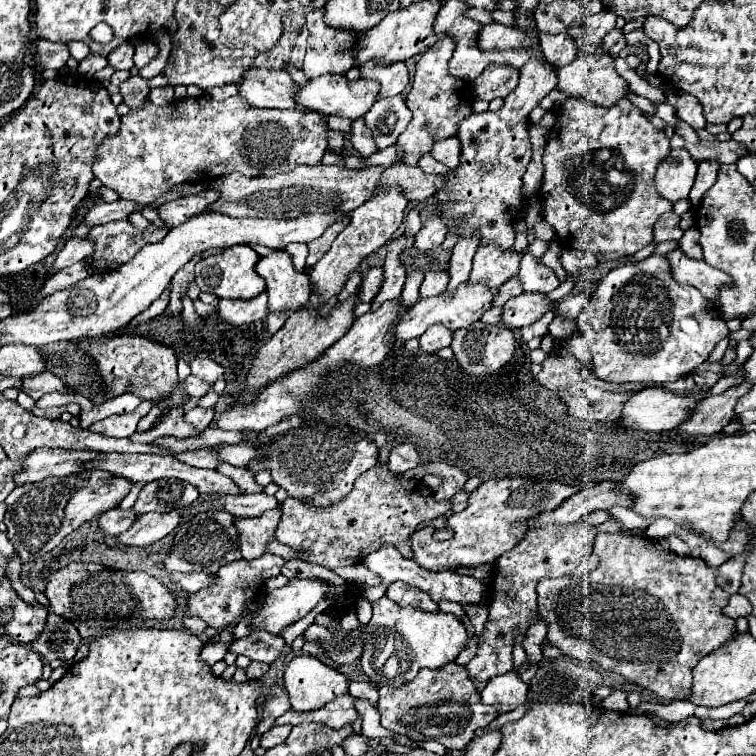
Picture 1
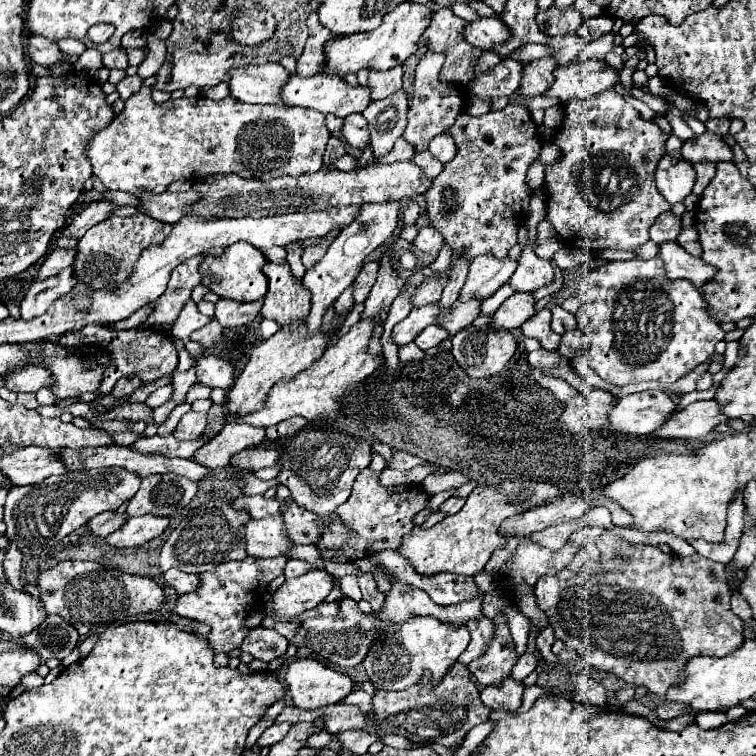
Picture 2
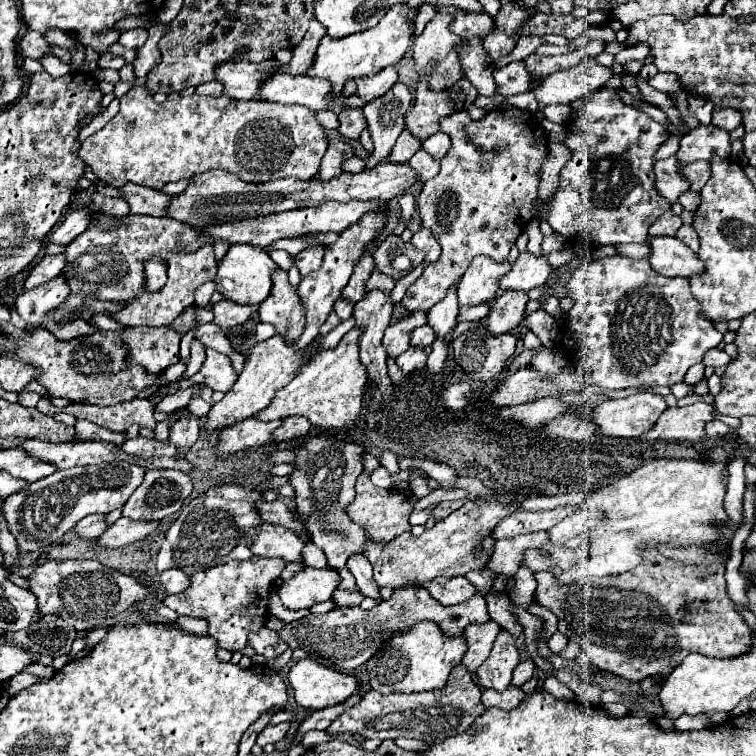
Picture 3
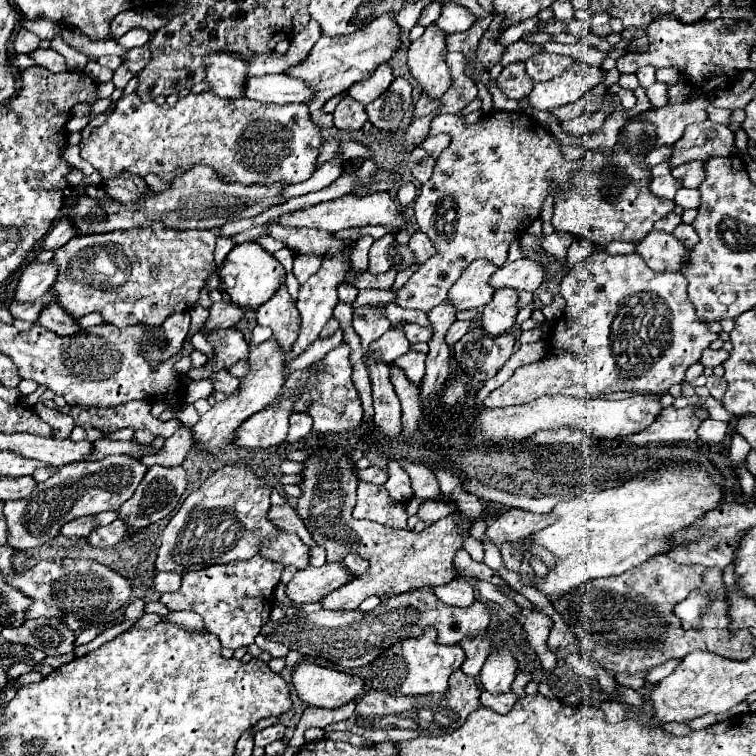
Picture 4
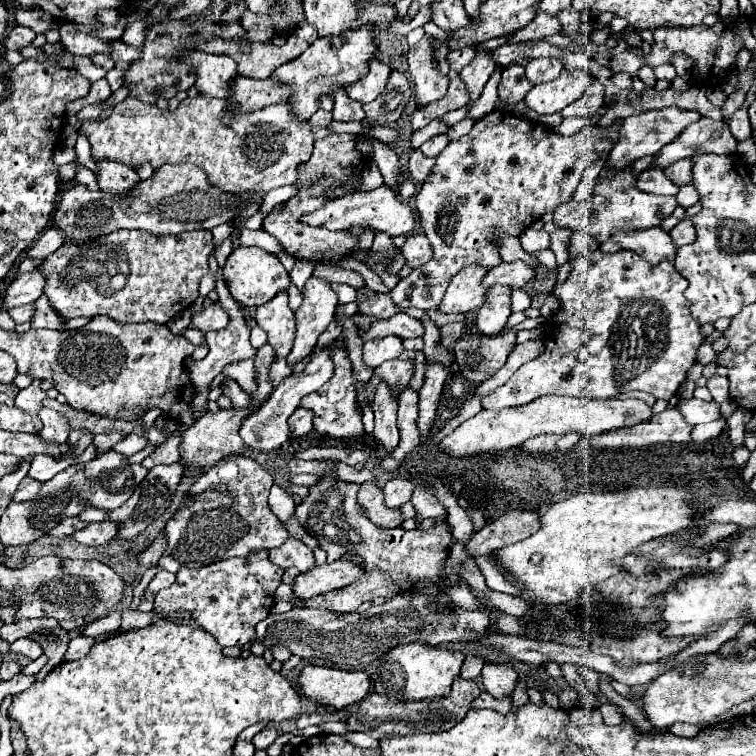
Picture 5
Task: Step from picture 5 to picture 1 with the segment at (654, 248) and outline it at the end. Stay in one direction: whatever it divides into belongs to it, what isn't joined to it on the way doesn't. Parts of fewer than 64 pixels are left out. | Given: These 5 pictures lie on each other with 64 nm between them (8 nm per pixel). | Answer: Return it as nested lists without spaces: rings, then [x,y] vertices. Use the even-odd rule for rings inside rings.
[[[680,248],[668,252],[666,258],[670,262],[674,280],[698,288],[702,292],[702,296],[708,298],[708,300],[716,300],[718,288],[722,284],[730,284],[732,282],[732,278],[728,274],[724,274],[722,270],[706,264],[704,260],[686,258],[686,254],[682,254]]]

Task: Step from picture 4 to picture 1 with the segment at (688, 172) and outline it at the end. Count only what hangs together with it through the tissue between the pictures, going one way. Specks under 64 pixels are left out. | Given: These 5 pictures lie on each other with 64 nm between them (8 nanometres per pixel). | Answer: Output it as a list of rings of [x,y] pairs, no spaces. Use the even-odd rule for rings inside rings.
[[[706,160],[706,162],[698,162],[698,174],[696,174],[696,182],[690,190],[690,202],[694,206],[698,206],[702,202],[702,196],[706,194],[706,190],[716,182],[716,174],[718,174],[720,162],[714,160]]]

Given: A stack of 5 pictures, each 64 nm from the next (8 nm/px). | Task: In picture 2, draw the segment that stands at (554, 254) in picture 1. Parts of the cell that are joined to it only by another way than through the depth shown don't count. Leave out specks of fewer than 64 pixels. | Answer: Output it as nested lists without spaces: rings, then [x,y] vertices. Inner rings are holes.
[[[553,265],[553,267],[555,272],[555,278],[552,282],[552,285],[544,286],[544,288],[536,290],[536,292],[534,292],[534,296],[536,296],[536,298],[544,298],[544,296],[548,296],[548,294],[558,292],[560,288],[562,288],[562,284],[564,281],[563,274],[562,272],[560,272],[560,268],[558,268],[556,265]]]

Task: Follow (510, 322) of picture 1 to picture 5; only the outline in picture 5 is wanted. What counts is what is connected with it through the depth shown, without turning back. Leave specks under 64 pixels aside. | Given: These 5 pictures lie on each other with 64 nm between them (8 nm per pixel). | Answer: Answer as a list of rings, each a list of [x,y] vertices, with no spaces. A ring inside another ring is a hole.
[[[490,286],[484,296],[484,304],[476,312],[476,326],[486,336],[496,336],[504,330],[504,324],[510,316],[510,288],[508,286]]]

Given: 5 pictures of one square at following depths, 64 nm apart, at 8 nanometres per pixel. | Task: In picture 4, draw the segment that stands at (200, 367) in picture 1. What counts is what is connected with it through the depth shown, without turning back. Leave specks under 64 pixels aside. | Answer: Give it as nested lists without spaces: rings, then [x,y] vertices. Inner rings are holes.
[[[196,332],[196,334],[190,338],[190,344],[192,344],[196,350],[202,350],[206,356],[212,354],[212,346],[206,342],[206,334],[204,334],[204,332]],[[220,370],[218,374],[212,376],[214,380],[214,390],[216,392],[222,392],[222,394],[238,394],[238,386],[240,386],[240,380],[230,376],[226,370]]]

